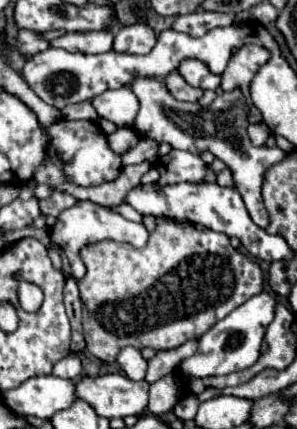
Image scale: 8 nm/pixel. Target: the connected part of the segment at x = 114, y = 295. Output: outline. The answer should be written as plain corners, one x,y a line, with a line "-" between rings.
159,217
157,219
157,227
149,233
149,241
143,249
135,249
133,245
127,243
113,243
113,241
101,241
95,245
87,245
81,251
83,263
87,267
87,275
79,281
79,291
81,291
81,299
83,299
83,333
85,333
85,341
87,341
87,351
91,355
95,355
97,359
105,361
105,363
113,363
119,357
119,351
123,347
135,347
135,349
143,349
143,347
151,347
151,349
175,349
179,345
183,345
185,341
191,339
201,339
217,321
221,321
223,317
227,317
233,309
237,309
239,305
243,305
247,299
251,299
253,295
259,295
263,291
263,271
261,267
251,261
249,257
245,257
243,253
239,253
237,249
231,247
229,237
225,233
215,233
211,229
199,229
191,223
177,223
173,219
167,217

